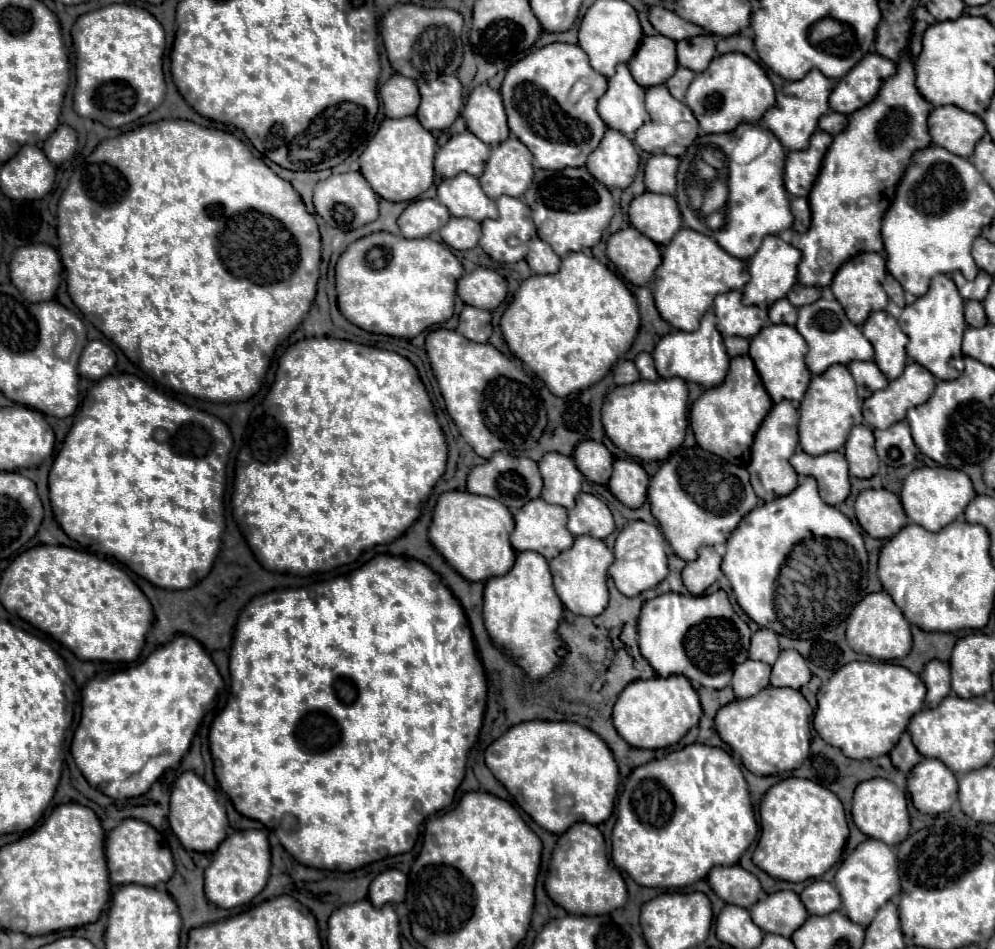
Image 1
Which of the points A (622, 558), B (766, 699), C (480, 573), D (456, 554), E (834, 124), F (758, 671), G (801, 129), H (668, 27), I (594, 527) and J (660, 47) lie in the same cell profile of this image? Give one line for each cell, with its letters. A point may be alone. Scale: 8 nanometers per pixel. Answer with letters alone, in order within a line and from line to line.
A
B
C D
E
F
G
H
I
J

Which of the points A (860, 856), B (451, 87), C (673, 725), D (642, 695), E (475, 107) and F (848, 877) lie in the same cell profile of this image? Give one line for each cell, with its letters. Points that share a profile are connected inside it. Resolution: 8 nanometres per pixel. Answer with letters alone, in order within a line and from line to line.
A F
B
C D
E

